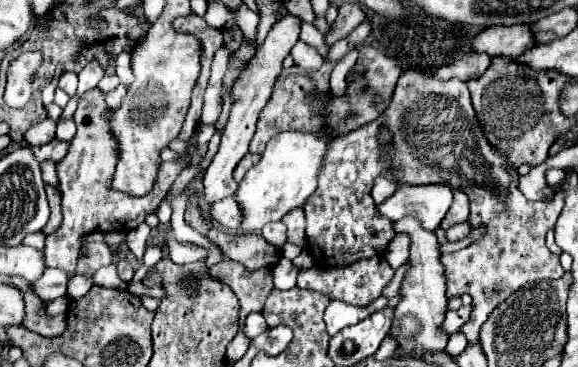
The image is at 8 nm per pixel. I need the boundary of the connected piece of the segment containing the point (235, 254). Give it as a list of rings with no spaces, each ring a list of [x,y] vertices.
[[[212,228],[208,232],[208,238],[222,248],[226,258],[244,264],[248,270],[272,268],[282,258],[282,252],[270,246],[260,234],[230,234]]]

